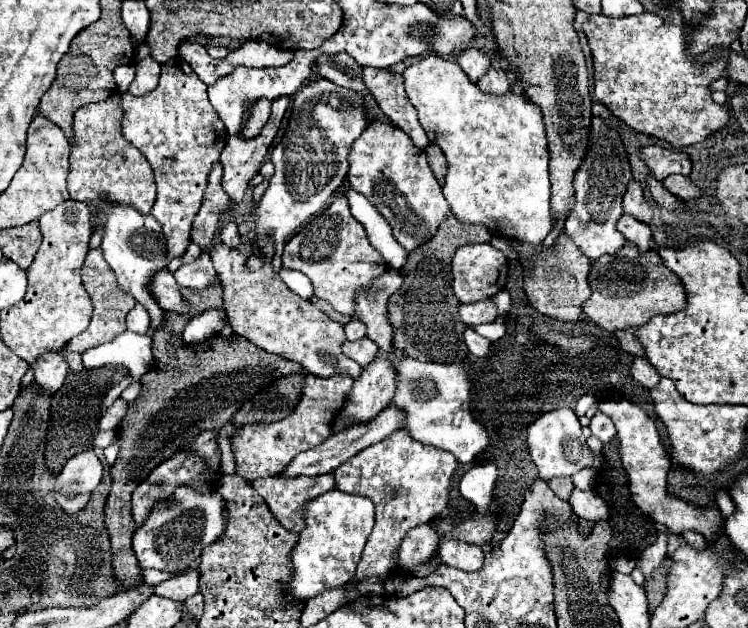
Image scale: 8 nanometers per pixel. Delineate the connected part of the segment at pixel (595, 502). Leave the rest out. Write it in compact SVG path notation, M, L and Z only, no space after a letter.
M574 488L568 502L572 504L572 510L578 518L586 518L586 520L592 520L592 522L608 518L608 506L592 490L584 492L584 490Z

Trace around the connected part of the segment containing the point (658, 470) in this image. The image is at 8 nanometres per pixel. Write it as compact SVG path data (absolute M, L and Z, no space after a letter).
M610 400L610 402L604 402L602 408L612 418L614 426L618 430L618 438L622 444L622 464L628 474L630 494L632 494L632 500L636 502L636 506L642 512L646 512L648 516L652 516L656 522L664 524L672 534L680 534L686 528L700 532L706 538L712 538L714 534L718 534L724 526L724 520L720 518L718 510L712 510L712 508L702 510L702 508L690 506L688 502L668 494L666 476L668 476L670 460L666 456L666 450L660 442L660 436L658 436L658 430L654 426L652 418L648 418L648 414L640 406L628 402L628 400Z

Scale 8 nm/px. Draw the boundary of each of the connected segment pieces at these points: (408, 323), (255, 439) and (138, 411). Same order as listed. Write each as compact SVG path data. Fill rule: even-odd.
M448 210L444 226L440 226L440 230L436 230L424 246L418 246L408 256L406 266L400 270L404 284L388 302L388 316L394 326L394 348L398 352L406 352L416 360L446 364L464 362L464 358L470 358L470 350L464 344L464 330L468 326L458 316L460 302L452 292L450 260L460 246L490 240L492 236L484 224L464 224Z
M304 374L304 386L302 386L302 398L296 406L296 410L280 420L280 422L258 422L248 424L236 430L230 438L232 452L236 458L236 474L246 478L246 482L254 482L256 478L268 478L276 476L288 466L288 462L304 450L310 450L324 442L332 434L334 418L338 416L346 392L352 388L352 378L348 374L334 374L332 378L318 378L312 374Z
M232 334L230 344L180 344L178 352L172 356L168 354L168 346L172 346L172 338L154 338L154 368L142 378L142 390L134 402L128 404L128 412L118 426L120 434L120 452L116 464L112 466L112 490L106 502L106 526L110 530L112 542L112 558L114 558L114 572L120 580L122 588L140 586L140 566L136 554L132 550L132 534L136 532L136 524L130 514L130 496L134 488L164 460L174 456L186 442L178 440L192 440L202 430L220 430L232 414L242 406L240 400L250 398L254 392L268 386L268 382L288 376L288 374L302 374L304 370L286 358L278 358L276 354L266 354L246 338L238 338Z

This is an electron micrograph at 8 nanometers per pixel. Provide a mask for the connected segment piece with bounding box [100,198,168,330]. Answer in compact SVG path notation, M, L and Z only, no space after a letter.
M106 198L102 212L106 216L104 222L104 234L102 234L102 252L104 258L108 262L108 266L114 270L118 284L136 298L136 302L140 302L142 306L146 306L146 310L150 312L152 318L152 328L160 328L164 324L164 310L158 306L158 302L152 298L150 290L148 290L148 280L150 276L166 266L166 244L164 244L164 234L162 234L162 226L158 224L158 220L154 216L146 216L140 214L136 208L130 206L122 206L122 204L110 204Z

